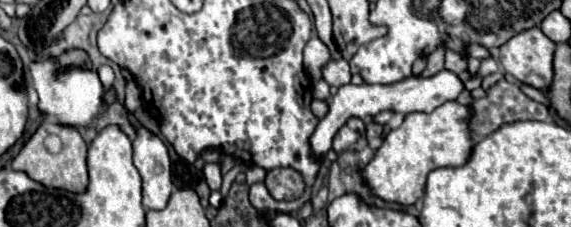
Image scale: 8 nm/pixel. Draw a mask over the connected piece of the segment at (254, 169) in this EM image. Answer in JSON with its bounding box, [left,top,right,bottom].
[246,166,266,186]

